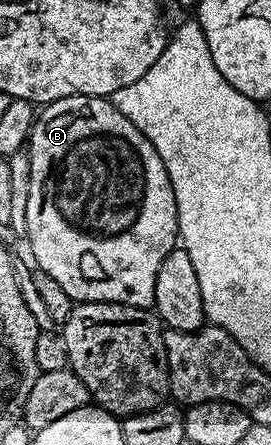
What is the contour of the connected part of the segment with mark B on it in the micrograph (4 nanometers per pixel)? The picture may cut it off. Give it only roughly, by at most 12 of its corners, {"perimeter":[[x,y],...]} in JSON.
{"perimeter":[[108,98],[40,108],[25,235],[77,303],[148,308],[179,243]]}

